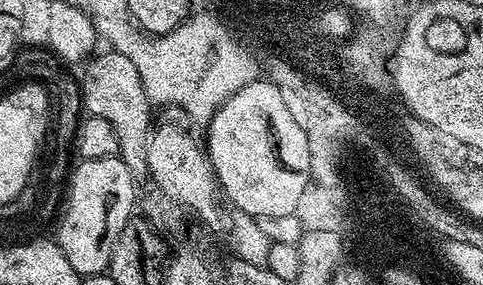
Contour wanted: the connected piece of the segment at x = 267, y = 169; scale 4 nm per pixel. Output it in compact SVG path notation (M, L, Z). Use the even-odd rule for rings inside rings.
M263 80L250 82L248 86L241 88L236 92L224 106L220 106L219 111L217 111L210 120L209 129L211 129L211 135L208 136L207 142L205 138L205 146L209 151L211 169L215 171L215 181L218 189L222 191L222 193L224 190L224 192L227 193L228 200L231 201L241 213L243 213L240 215L246 216L251 220L256 220L258 218L264 218L265 216L289 216L300 209L298 207L299 201L302 200L303 193L305 193L305 198L305 195L309 190L309 183L312 181L312 168L305 168L305 164L301 162L301 156L299 156L299 162L297 162L297 156L295 156L295 158L293 158L293 156L285 156L285 158L283 158L283 156L275 154L275 148L263 148Z

